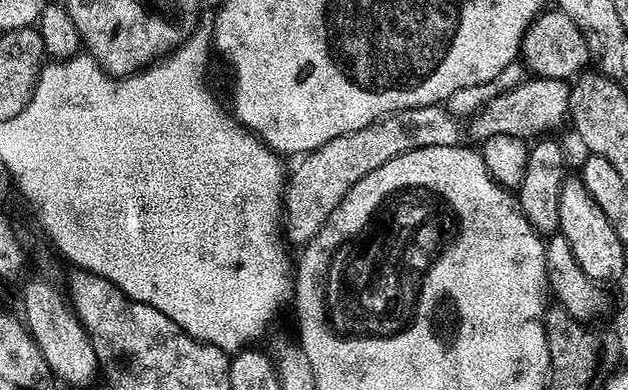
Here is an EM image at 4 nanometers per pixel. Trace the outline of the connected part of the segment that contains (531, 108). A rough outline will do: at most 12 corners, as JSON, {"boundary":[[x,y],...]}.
{"boundary":[[531,76],[469,114],[474,143],[565,122],[570,85]]}

